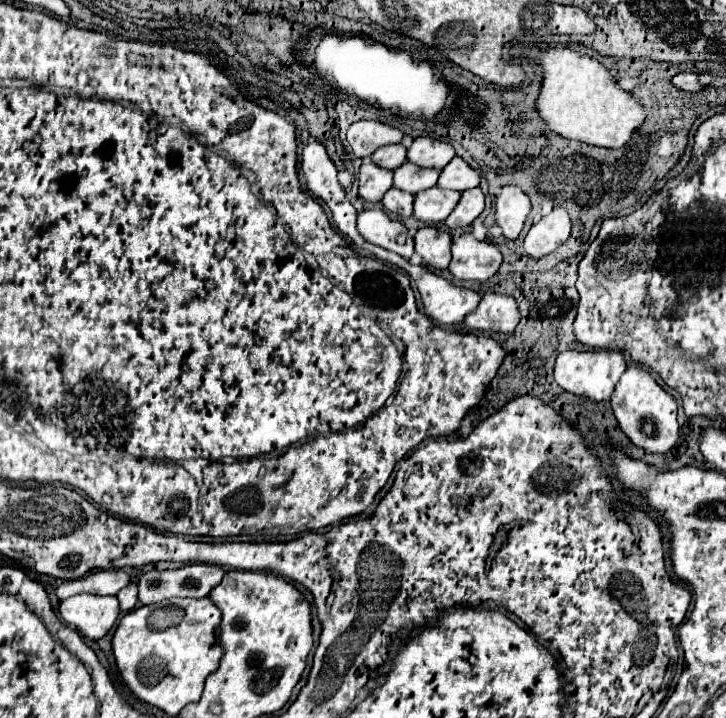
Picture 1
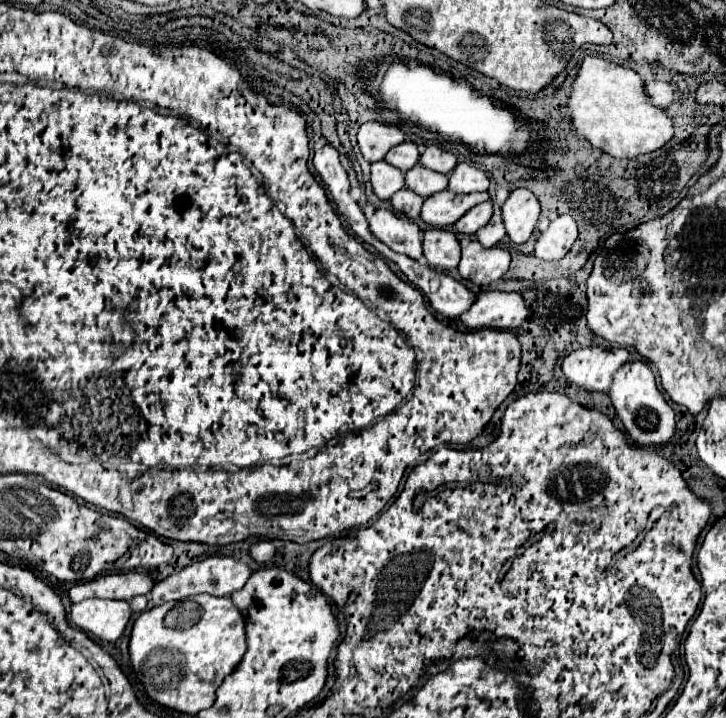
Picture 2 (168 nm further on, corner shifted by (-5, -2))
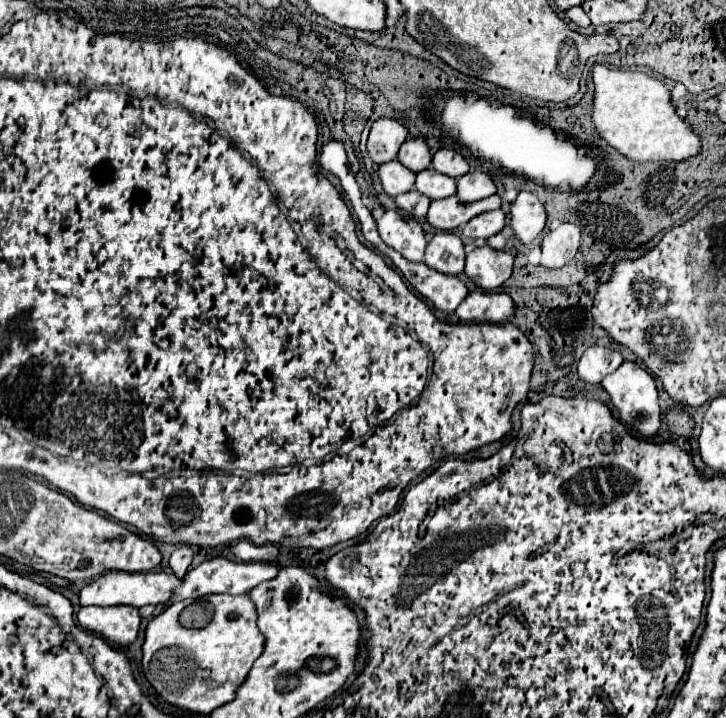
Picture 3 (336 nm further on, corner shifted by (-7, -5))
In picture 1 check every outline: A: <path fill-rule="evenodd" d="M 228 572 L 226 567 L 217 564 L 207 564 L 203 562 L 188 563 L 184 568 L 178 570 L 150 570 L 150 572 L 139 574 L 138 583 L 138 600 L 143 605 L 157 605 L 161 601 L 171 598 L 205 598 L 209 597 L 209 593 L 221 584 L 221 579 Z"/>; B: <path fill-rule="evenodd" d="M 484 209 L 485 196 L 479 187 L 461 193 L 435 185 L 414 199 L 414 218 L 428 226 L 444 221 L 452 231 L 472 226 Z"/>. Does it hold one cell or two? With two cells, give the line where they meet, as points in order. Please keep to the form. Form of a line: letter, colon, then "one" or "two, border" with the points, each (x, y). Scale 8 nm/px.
A: one
B: two, border (462, 193), (458, 202), (443, 220)

